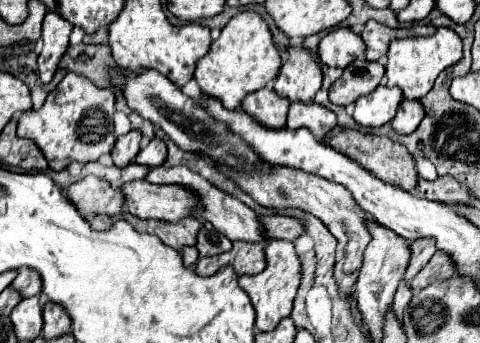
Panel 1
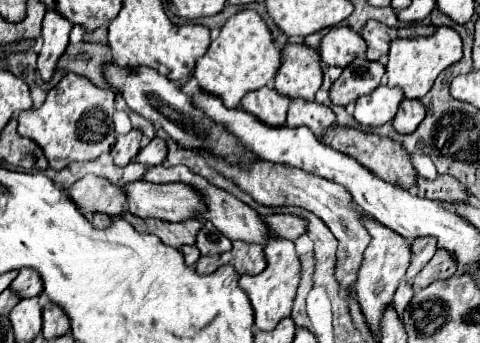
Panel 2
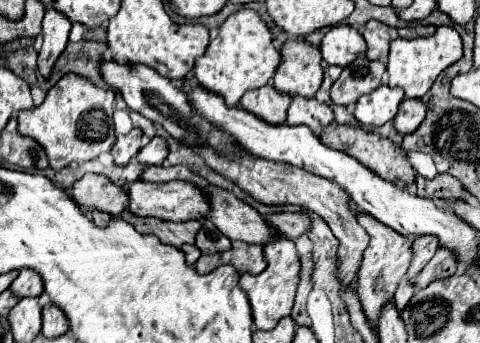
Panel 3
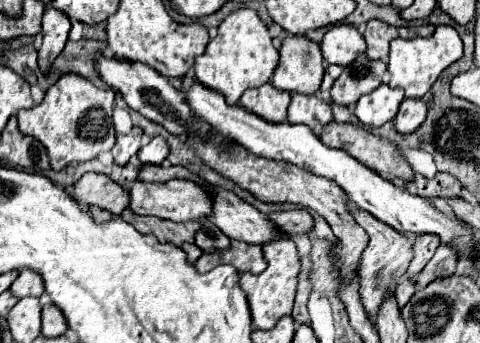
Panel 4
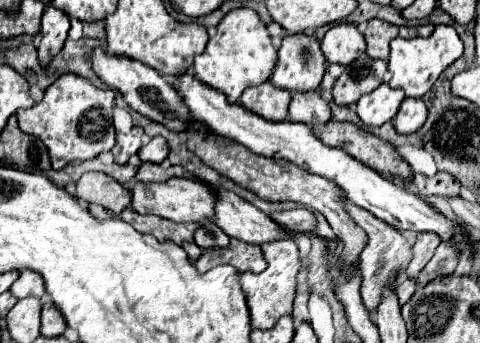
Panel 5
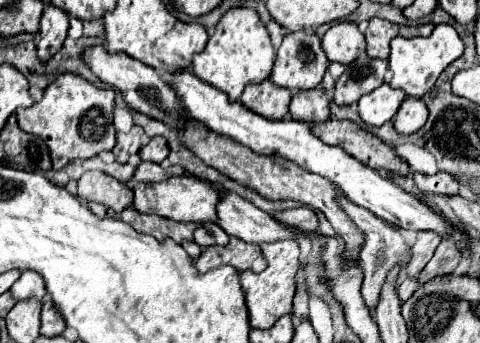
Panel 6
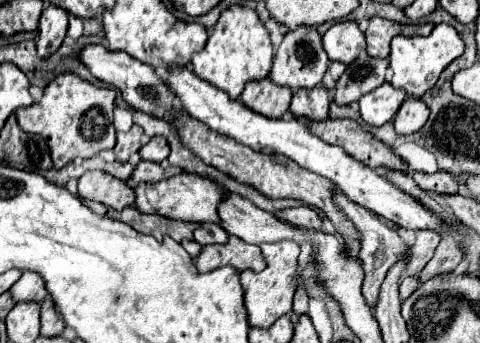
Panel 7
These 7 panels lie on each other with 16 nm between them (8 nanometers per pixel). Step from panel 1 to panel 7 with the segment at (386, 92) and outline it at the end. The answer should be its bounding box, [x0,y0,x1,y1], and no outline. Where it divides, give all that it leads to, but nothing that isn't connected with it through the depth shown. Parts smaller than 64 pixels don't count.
[360,84,406,126]

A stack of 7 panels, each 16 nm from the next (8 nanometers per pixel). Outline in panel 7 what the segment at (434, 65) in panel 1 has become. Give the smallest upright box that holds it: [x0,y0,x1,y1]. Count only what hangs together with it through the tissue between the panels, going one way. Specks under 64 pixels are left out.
[388,24,464,96]

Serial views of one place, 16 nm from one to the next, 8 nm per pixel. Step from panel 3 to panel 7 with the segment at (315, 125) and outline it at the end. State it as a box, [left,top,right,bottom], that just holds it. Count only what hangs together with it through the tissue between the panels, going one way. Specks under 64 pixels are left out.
[290,86,328,120]

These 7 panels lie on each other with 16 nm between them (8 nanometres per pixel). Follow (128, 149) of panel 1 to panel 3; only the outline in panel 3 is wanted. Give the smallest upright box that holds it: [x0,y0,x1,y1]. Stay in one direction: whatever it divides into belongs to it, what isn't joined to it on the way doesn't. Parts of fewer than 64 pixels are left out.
[112,128,142,166]

